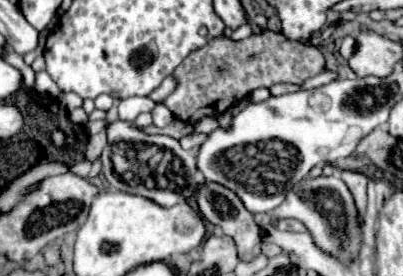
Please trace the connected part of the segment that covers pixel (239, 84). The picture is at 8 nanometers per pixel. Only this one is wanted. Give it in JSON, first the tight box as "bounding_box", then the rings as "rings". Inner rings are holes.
{"bounding_box":[165,31,325,123],"rings":[[[265,31],[261,35],[251,35],[243,41],[231,41],[225,35],[207,43],[207,47],[193,51],[175,71],[179,85],[165,99],[171,113],[187,123],[197,123],[209,115],[225,113],[235,101],[245,99],[251,91],[259,87],[271,87],[275,83],[303,83],[315,77],[325,67],[325,57],[317,47],[303,45],[299,41],[285,39],[281,33]]]}

